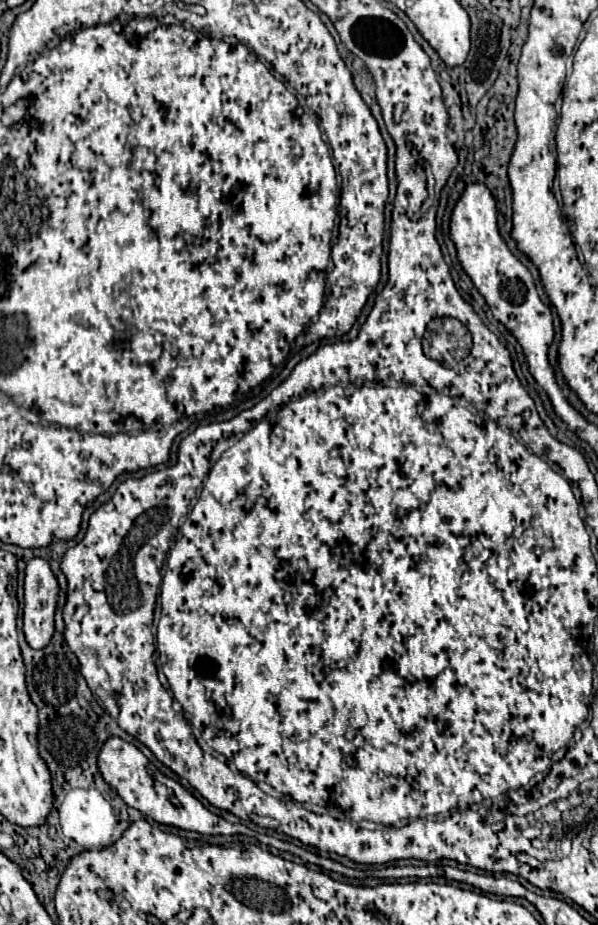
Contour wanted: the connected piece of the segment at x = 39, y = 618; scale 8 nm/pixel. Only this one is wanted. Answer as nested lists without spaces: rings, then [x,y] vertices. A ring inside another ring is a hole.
[[[44,558],[26,566],[24,580],[24,636],[32,648],[44,648],[54,634],[54,612],[58,604],[58,580]]]

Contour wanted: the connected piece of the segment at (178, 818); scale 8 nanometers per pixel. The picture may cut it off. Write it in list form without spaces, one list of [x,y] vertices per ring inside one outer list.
[[[110,738],[110,740],[106,740],[106,744],[102,746],[102,752],[98,756],[98,768],[100,768],[100,774],[104,776],[104,780],[112,788],[118,790],[120,798],[128,806],[140,810],[142,814],[146,814],[148,818],[156,820],[158,824],[174,826],[174,828],[180,828],[180,830],[192,830],[192,832],[200,832],[200,834],[244,834],[244,836],[252,836],[252,838],[256,838],[262,844],[274,846],[278,850],[292,852],[292,854],[300,856],[304,862],[318,864],[324,870],[332,870],[332,872],[338,872],[338,874],[344,874],[344,876],[356,876],[356,870],[352,870],[348,866],[342,866],[342,864],[338,864],[334,860],[328,860],[328,858],[322,858],[322,856],[306,852],[304,848],[294,846],[292,842],[284,842],[284,840],[278,840],[278,838],[272,838],[272,836],[256,834],[250,828],[246,828],[244,824],[226,822],[224,818],[220,818],[214,812],[210,812],[208,808],[204,808],[204,804],[198,798],[194,798],[180,782],[164,776],[134,744],[124,742],[122,738]]]

